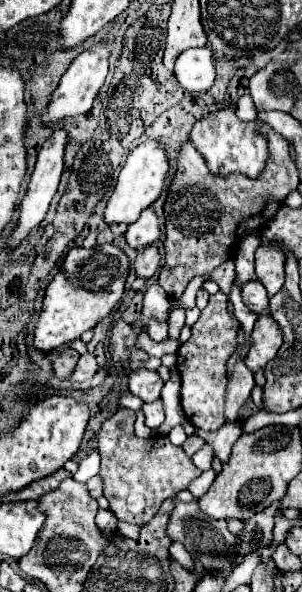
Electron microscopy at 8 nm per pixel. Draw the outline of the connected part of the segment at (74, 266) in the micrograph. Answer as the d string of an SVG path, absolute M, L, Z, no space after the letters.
M116 243L96 245L92 249L70 249L62 261L60 271L46 289L44 307L34 331L34 345L42 351L52 351L58 345L80 339L84 331L94 329L122 299L128 273L128 255Z

